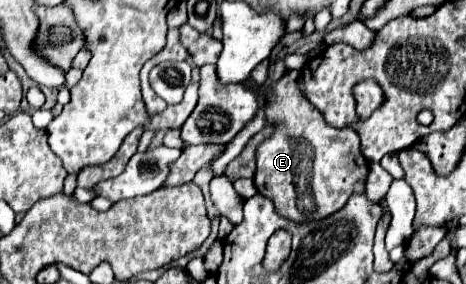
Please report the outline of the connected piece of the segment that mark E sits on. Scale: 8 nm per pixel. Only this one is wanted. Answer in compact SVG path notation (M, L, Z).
M289 71L265 91L265 99L267 99L265 127L271 125L273 133L261 145L257 145L257 151L255 151L257 171L253 179L255 179L257 191L273 199L277 211L283 217L291 221L317 221L339 211L347 203L351 193L365 191L369 163L363 159L363 153L359 149L359 135L355 135L355 131L351 131L349 127L345 129L327 127L319 111L315 111L315 107L311 107L311 103L303 99L303 93L299 91L299 83L301 83L301 71Z

